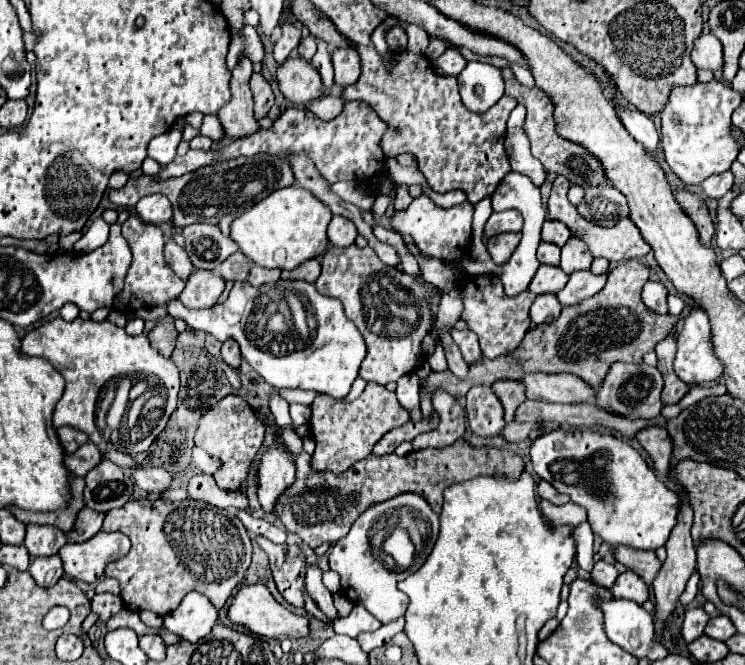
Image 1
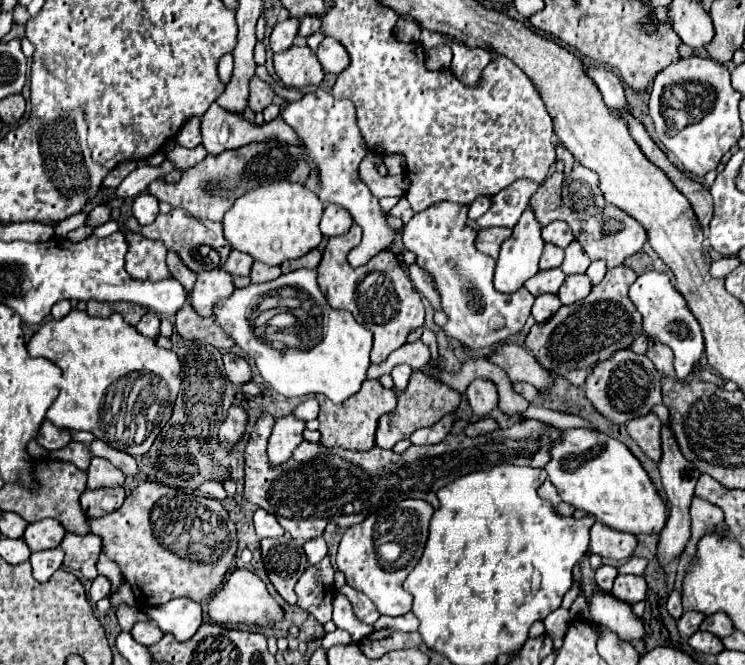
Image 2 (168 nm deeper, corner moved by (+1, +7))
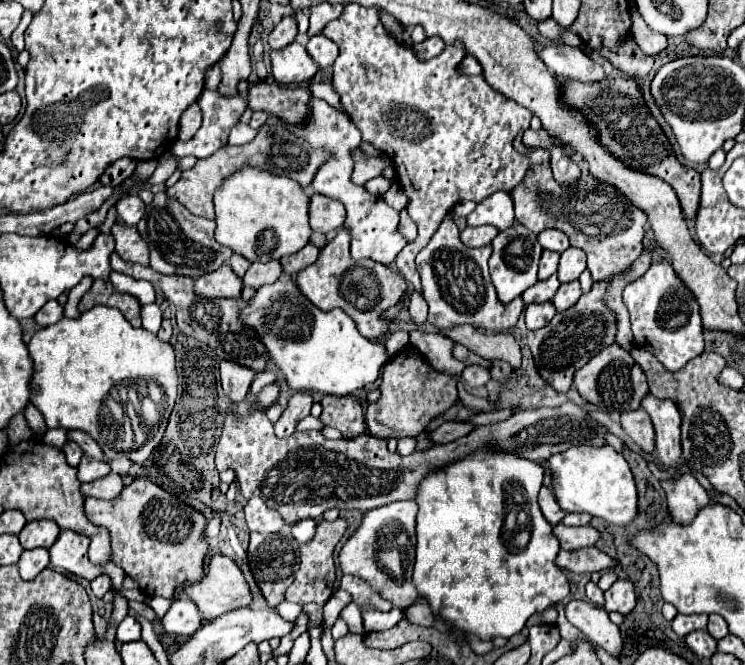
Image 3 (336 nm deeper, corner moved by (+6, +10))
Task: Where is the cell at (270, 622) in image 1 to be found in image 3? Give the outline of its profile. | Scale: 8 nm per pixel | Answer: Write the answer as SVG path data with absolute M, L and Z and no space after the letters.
M214 555L210 565L208 565L208 571L204 575L202 581L198 583L192 583L184 589L184 593L198 605L200 609L200 615L204 621L212 621L228 611L234 611L234 609L240 609L240 607L248 607L252 603L252 593L250 593L250 587L244 579L244 573L240 571L240 567L226 555Z

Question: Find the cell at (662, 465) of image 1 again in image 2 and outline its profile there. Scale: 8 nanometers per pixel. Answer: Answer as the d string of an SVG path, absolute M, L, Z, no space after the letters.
M653 412L631 420L627 424L627 432L653 462L659 462L659 458L661 458L661 436L659 436L661 422L657 420L657 416Z

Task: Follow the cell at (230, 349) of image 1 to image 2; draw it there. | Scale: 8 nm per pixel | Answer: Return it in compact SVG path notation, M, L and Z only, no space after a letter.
M225 352L223 362L225 362L225 372L227 372L227 378L231 380L231 384L243 386L243 384L251 382L251 366L243 356L237 356L235 352Z

